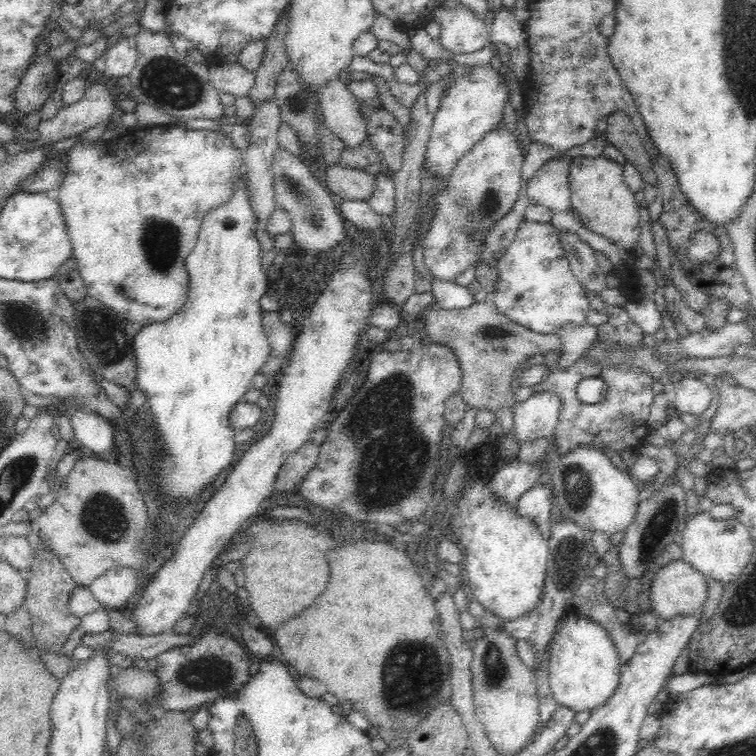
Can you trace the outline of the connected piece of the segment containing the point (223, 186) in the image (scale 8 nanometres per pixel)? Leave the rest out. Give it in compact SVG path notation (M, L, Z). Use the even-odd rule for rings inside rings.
M168 124L165 128L165 133L162 135L165 137L165 142L162 143L159 151L153 152L148 148L148 144L150 144L150 131L152 132L150 127L148 127L148 132L140 130L134 136L130 132L124 138L115 138L111 134L108 134L97 141L76 143L71 149L59 153L58 155L61 157L62 163L64 163L65 176L62 185L54 193L63 211L66 231L68 231L68 237L73 247L73 258L76 260L87 294L105 304L107 308L114 310L120 317L130 320L134 318L132 321L142 326L149 326L153 323L172 319L180 312L187 300L189 291L189 276L187 270L184 270L184 260L196 247L199 230L206 214L231 200L239 178L242 181L246 173L243 150L234 146L232 139L222 130L188 130L188 128L181 127L180 125Z

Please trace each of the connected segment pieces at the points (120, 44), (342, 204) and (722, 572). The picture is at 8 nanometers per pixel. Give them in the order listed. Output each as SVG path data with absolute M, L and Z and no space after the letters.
M135 35L125 39L118 39L107 50L104 74L114 80L121 76L129 76L130 71L135 67L136 57Z
M342 199L338 200L338 208L344 220L358 229L366 228L366 230L372 230L375 233L382 230L382 224L386 226L386 223L390 222L389 216L374 213L366 201Z
M701 511L690 515L680 529L680 535L681 559L690 563L700 574L719 580L724 586L736 580L752 560L753 546L750 533L735 518L716 520L708 511Z

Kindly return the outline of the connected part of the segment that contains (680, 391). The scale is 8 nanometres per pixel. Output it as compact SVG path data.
M690 374L675 384L671 401L681 414L699 416L710 406L714 391L699 375Z

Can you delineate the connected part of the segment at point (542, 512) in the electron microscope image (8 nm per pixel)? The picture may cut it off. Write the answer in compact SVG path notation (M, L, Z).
M536 484L522 494L514 507L519 514L533 520L541 530L546 530L550 525L551 508L554 502L552 486Z

